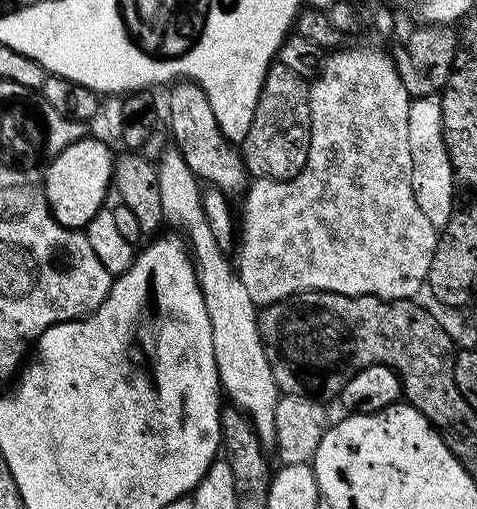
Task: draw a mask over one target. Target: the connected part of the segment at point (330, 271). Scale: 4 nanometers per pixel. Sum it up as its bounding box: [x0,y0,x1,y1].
[236,46,439,306]

